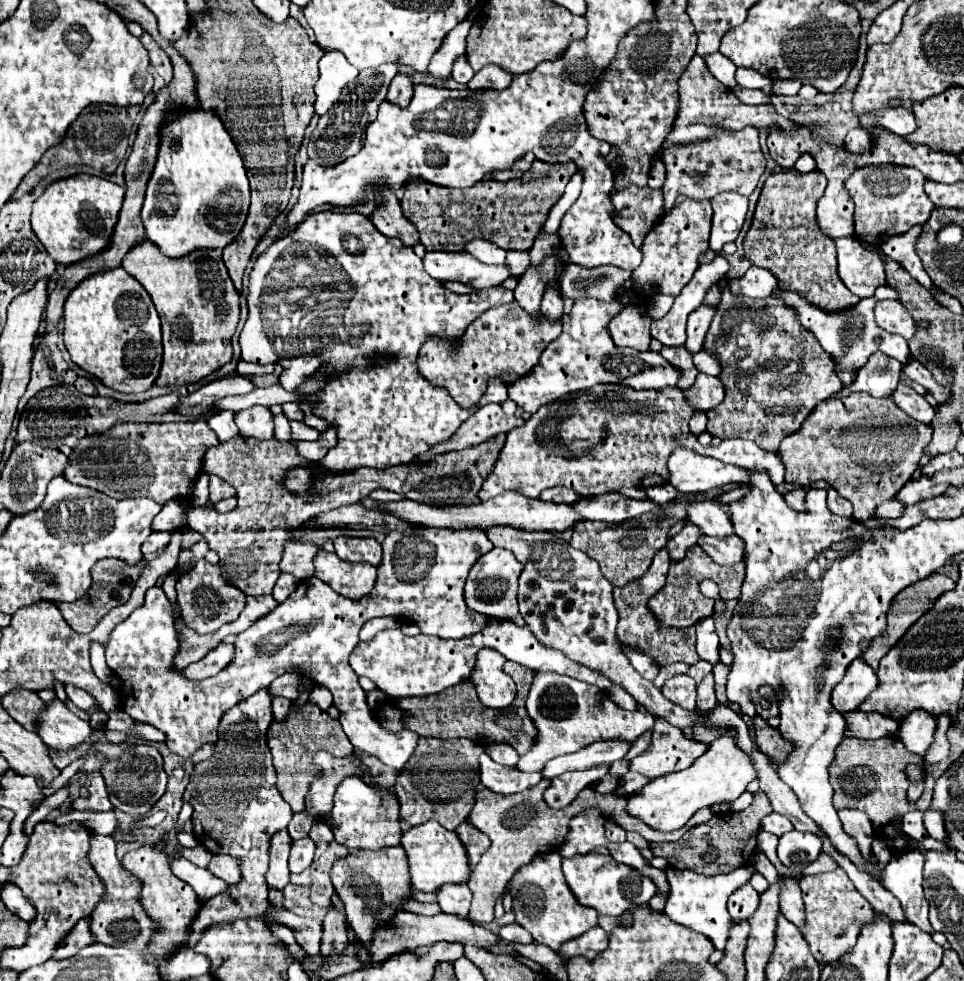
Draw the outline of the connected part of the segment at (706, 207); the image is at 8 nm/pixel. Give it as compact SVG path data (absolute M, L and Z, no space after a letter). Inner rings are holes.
M680 197L668 217L662 217L654 229L644 237L640 247L642 263L638 269L632 271L634 289L640 297L648 299L654 293L678 297L684 285L692 279L694 271L698 269L698 257L708 251L708 237L712 227L712 205L706 201L688 201L688 197Z

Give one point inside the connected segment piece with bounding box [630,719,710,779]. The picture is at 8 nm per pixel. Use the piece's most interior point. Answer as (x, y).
(670, 750)

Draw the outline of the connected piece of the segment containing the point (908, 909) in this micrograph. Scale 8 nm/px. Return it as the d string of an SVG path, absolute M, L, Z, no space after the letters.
M920 851L898 853L886 865L882 873L882 885L900 899L906 919L930 933L932 925L928 919L928 901L922 889L922 871L924 855Z

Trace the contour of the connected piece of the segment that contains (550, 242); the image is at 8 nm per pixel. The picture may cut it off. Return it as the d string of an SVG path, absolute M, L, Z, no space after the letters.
M540 229L538 235L534 237L534 245L530 249L532 263L540 263L544 255L554 255L558 247L560 247L560 235L558 233L546 233L544 229Z

